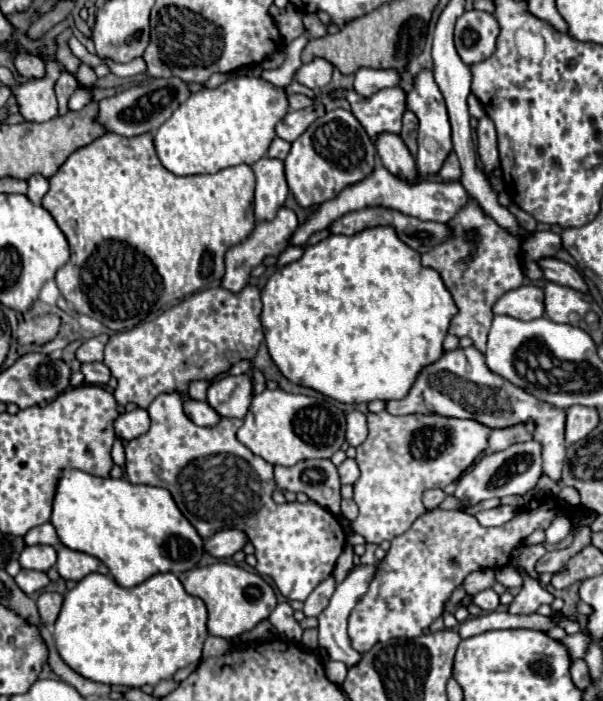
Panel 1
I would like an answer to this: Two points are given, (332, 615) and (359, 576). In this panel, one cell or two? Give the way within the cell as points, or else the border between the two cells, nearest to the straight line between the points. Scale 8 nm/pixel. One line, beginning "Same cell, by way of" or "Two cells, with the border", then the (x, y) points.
Same cell, by way of (346, 596)

